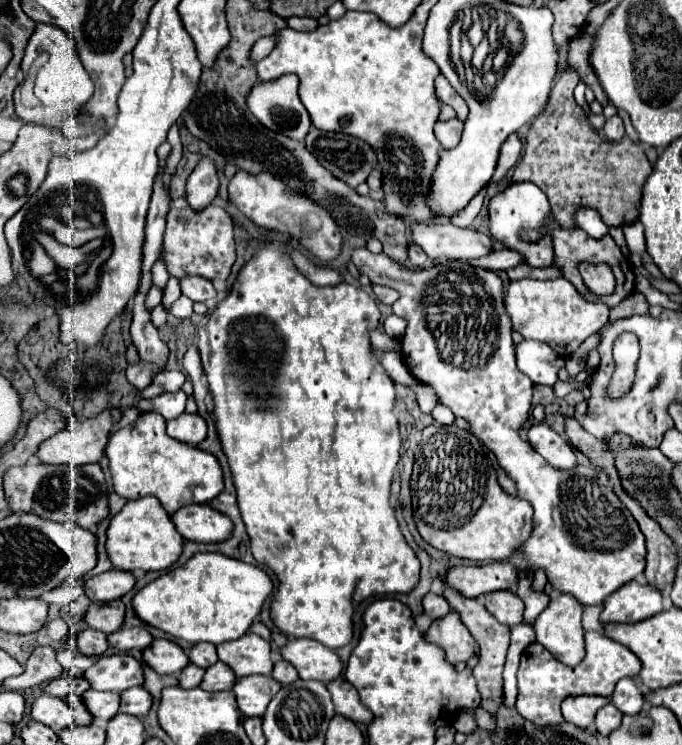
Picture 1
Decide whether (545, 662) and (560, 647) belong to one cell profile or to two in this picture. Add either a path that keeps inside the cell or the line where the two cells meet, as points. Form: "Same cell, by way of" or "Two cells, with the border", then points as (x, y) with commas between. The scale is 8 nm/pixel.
Two cells, with the border (537, 641), (546, 650), (549, 650), (554, 658), (563, 662), (565, 667), (576, 667), (585, 656), (583, 631)

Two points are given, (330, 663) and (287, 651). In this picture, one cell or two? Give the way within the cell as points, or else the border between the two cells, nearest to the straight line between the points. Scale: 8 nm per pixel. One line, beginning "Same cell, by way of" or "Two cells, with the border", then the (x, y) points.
Same cell, by way of (331, 661), (308, 658)

